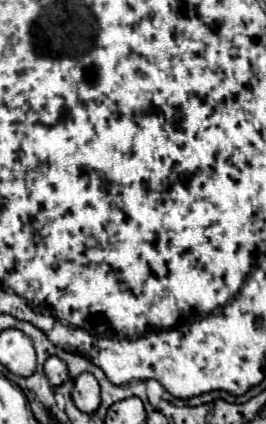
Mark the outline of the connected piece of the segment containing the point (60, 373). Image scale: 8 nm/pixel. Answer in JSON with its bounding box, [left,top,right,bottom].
[43,356,67,386]

